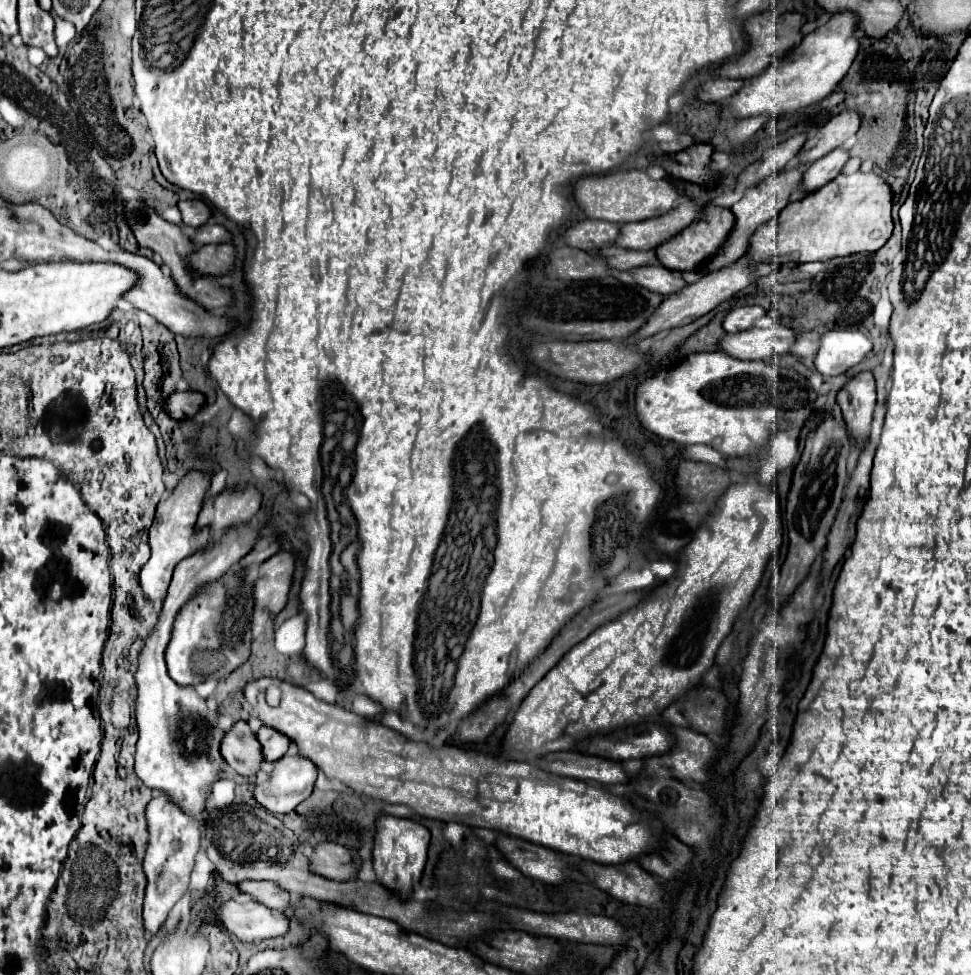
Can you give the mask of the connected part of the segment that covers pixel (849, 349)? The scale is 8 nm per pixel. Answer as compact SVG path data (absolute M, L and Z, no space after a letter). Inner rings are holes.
M830 330L822 336L816 354L816 370L824 376L838 376L860 364L872 352L872 340L858 330Z

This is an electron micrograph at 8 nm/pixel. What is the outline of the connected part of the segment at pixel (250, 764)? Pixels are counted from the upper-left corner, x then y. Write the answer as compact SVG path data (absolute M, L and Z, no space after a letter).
M236 722L224 734L220 754L234 772L244 776L256 774L260 770L260 764L264 762L260 742L246 722Z

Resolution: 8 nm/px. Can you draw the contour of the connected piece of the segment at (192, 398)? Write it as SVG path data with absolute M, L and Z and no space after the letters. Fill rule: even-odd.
M190 390L190 392L174 392L174 394L170 394L170 398L164 398L162 408L174 420L188 420L200 410L202 404L204 404L204 394Z

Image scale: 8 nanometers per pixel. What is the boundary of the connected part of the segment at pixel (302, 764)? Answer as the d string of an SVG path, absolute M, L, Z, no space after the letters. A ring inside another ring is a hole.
M286 754L272 764L270 778L256 784L254 798L270 812L292 812L306 800L316 782L316 766L296 754Z

